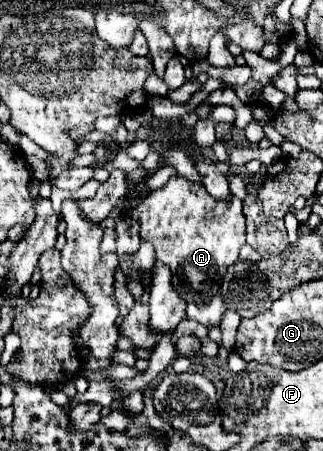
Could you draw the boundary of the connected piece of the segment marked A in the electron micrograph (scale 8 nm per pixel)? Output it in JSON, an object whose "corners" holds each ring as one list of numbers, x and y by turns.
{"corners":[[182,175,170,177,164,187,152,191,140,207,132,209,130,219,140,225,140,239,156,247,156,259,172,269,176,291,196,305,212,301,218,293,218,279,214,277,224,277,228,265,238,261,240,247,246,243,242,201,220,203,204,187]]}

